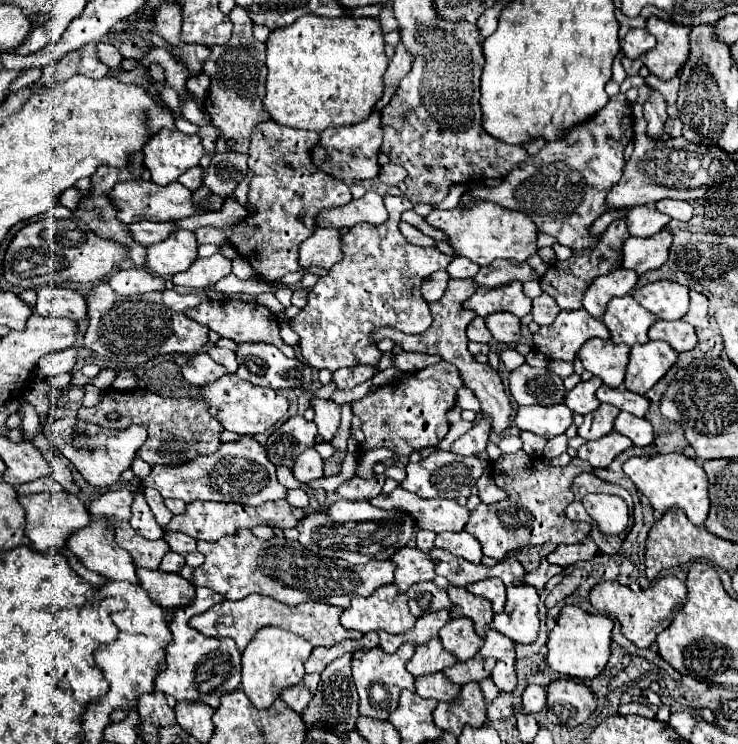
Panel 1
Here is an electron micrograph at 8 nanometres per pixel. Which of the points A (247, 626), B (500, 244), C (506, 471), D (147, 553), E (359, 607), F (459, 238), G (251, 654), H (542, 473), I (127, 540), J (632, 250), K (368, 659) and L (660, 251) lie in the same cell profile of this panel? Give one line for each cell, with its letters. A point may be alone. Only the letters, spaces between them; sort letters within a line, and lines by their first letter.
A
B F
C H
D I
E
G
J L
K

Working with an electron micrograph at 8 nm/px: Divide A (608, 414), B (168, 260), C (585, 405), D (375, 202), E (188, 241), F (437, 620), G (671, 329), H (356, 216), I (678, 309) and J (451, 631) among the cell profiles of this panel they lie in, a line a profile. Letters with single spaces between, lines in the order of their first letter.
A
B E
C
D H
F
G
I
J

